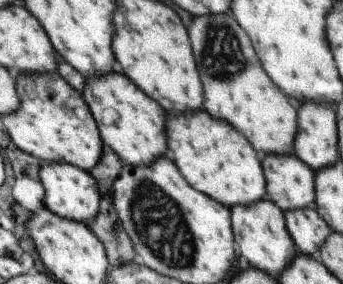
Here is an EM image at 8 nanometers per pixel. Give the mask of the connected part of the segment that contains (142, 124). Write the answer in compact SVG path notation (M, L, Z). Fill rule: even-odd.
M122 72L88 77L82 90L83 99L95 118L104 147L111 149L124 165L152 166L158 158L169 156L166 141L165 111Z

